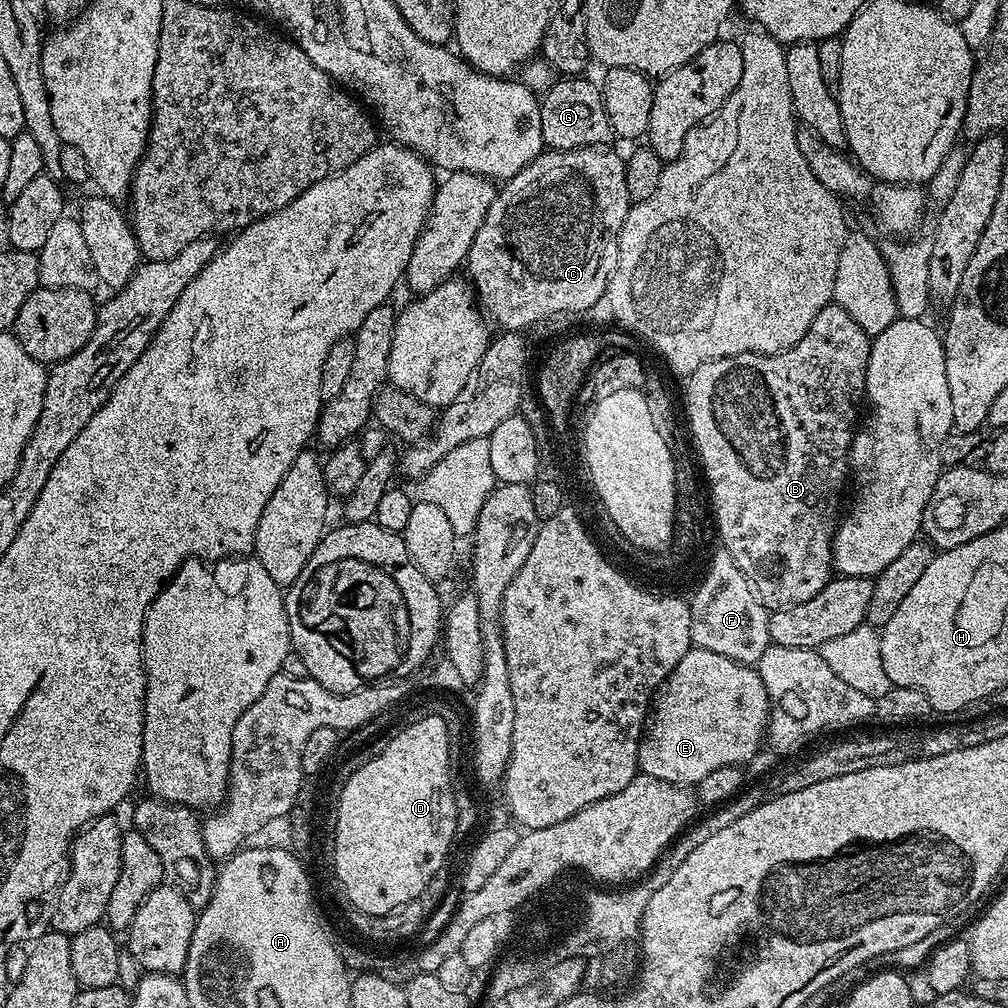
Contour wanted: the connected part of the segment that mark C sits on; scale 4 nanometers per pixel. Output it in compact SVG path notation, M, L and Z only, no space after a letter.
M592 145L590 147L575 148L572 151L558 151L547 149L540 153L538 158L529 162L513 180L507 181L497 191L490 210L486 210L486 218L482 226L478 226L478 234L474 234L474 246L470 246L466 261L467 279L470 281L479 304L485 313L490 317L491 323L497 324L504 332L523 333L523 328L536 324L539 320L548 320L559 312L588 312L596 303L605 299L608 283L618 266L618 254L620 253L620 235L622 234L622 222L626 218L630 201L626 190L626 174L624 173L623 155L610 152L605 145Z

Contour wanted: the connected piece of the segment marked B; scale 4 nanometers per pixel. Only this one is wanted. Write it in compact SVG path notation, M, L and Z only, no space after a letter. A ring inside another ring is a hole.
M833 302L818 310L818 318L810 322L810 330L806 330L806 334L793 348L769 356L747 352L730 358L718 358L698 366L698 370L687 373L688 385L684 388L684 408L688 411L688 424L692 427L692 436L696 439L696 448L700 451L704 472L708 475L708 488L712 491L710 508L714 513L714 524L716 520L716 528L720 531L720 540L724 543L721 544L723 551L731 554L742 574L746 574L746 578L752 583L760 601L769 610L789 608L798 606L798 602L807 602L833 579L832 540L836 536L836 525L842 512L840 495L844 492L844 479L847 481L850 476L852 437L858 427L856 407L859 404L861 407L865 399L866 366L871 349L870 337L850 318L850 314L846 314L846 310L842 310Z

